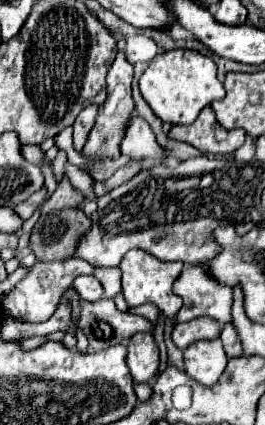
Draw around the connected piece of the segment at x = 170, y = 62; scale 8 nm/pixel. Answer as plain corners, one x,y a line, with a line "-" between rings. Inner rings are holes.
185,49
159,53
141,75
139,89
153,113
163,123
171,125
191,125
203,107
207,107
215,99
225,97
225,89
217,79
217,65
213,63
213,59

